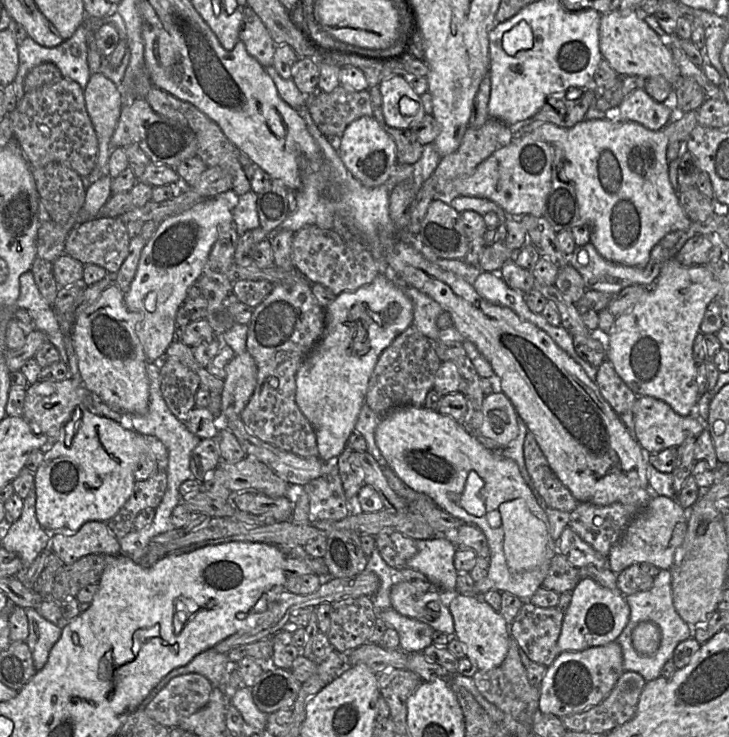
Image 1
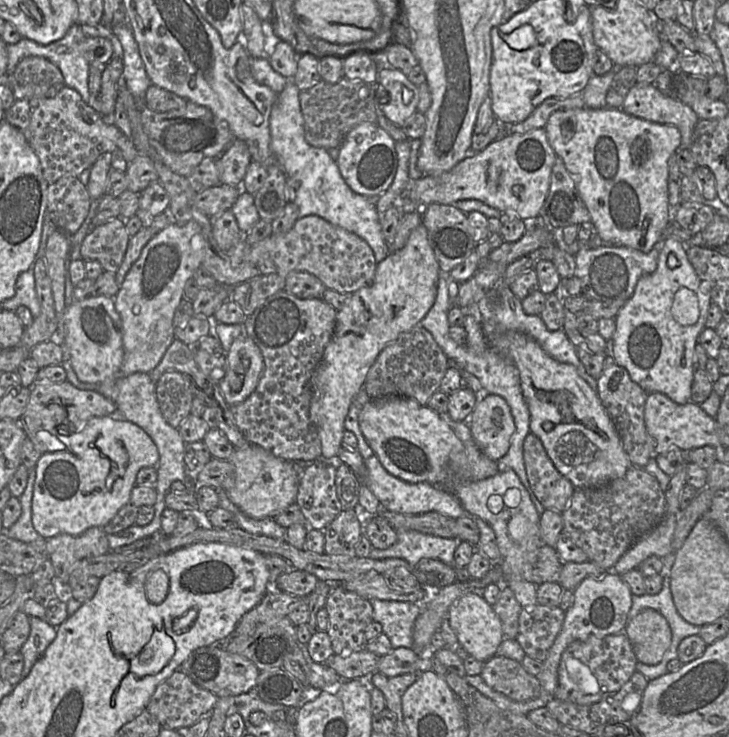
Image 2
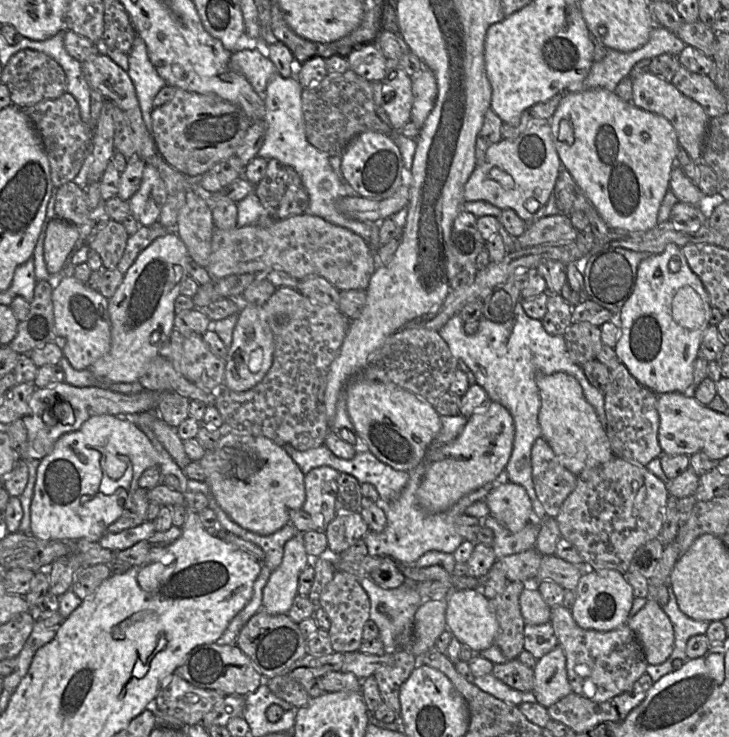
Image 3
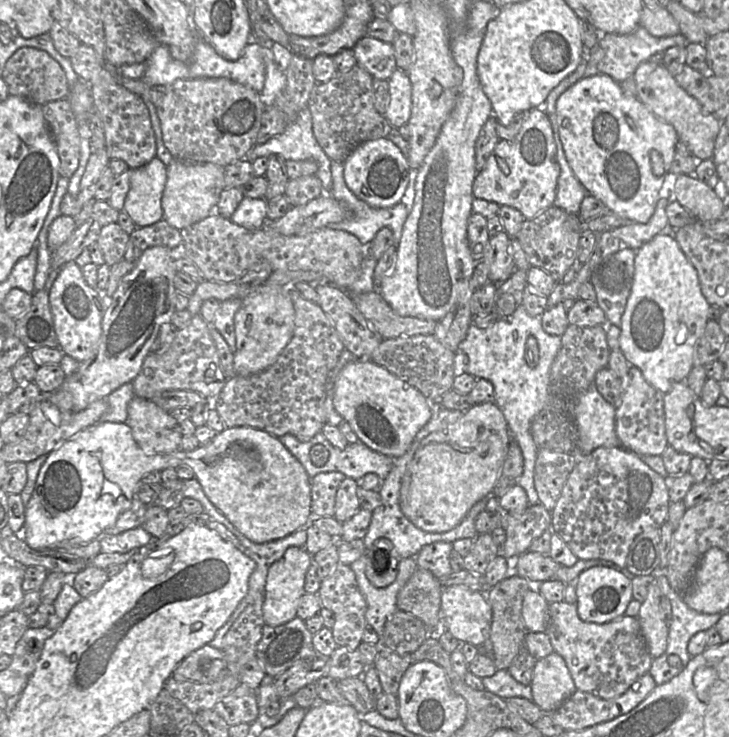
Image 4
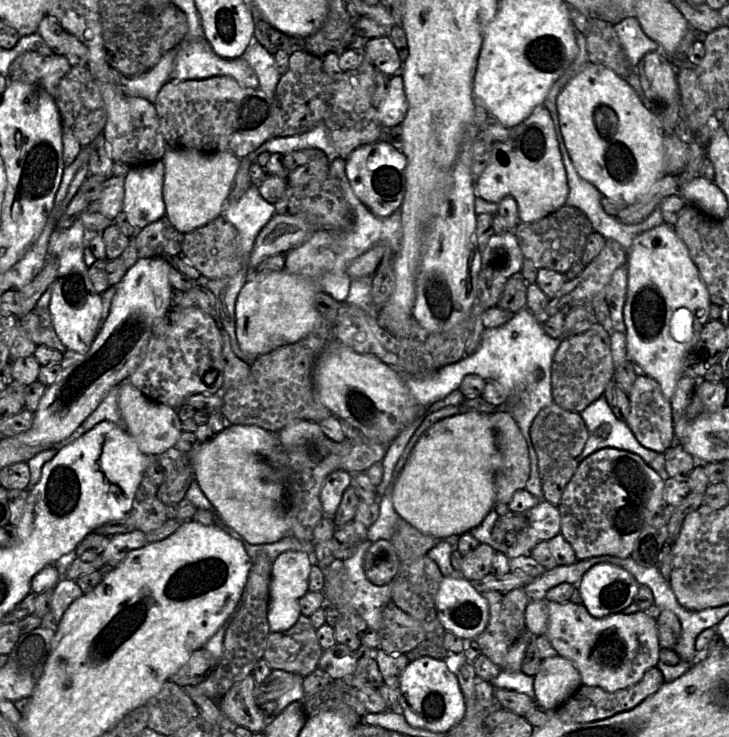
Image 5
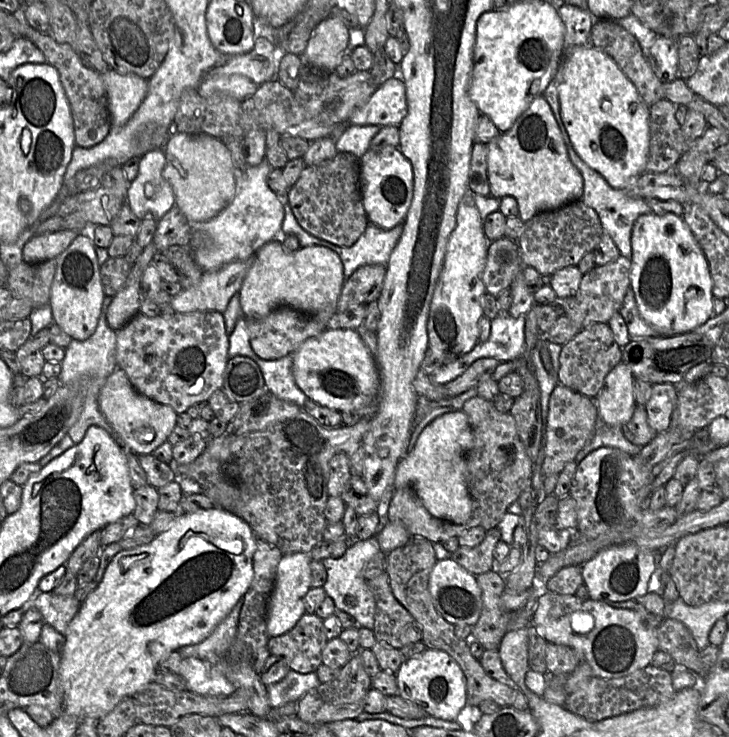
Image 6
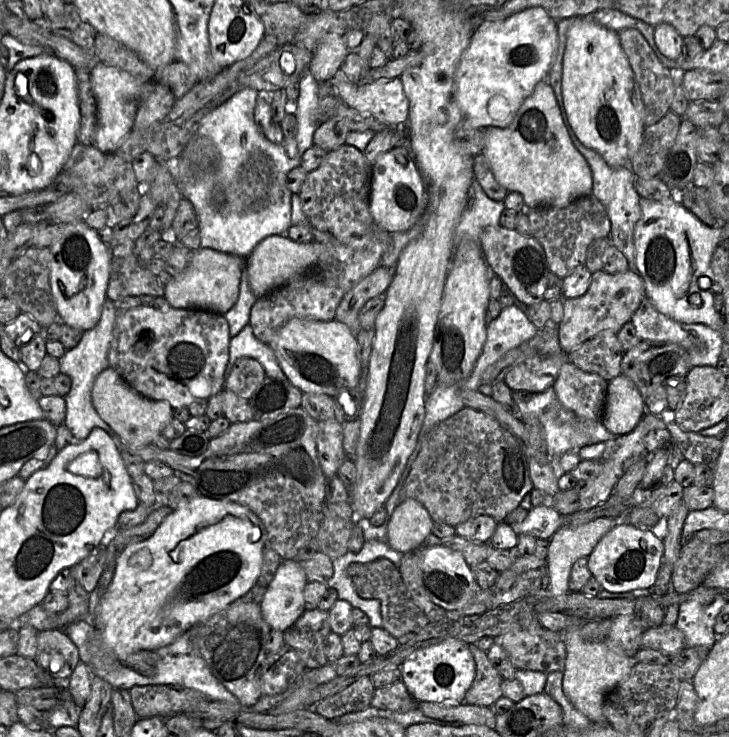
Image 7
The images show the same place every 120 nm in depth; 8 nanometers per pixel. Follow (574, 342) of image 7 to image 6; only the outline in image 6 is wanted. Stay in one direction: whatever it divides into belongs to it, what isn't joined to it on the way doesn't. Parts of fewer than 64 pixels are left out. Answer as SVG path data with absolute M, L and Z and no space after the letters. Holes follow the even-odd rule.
M620 255L616 260L604 265L595 266L581 279L577 292L567 298L558 298L554 301L554 306L564 309L566 315L572 323L583 330L595 323L607 323L610 318L619 313L624 297L630 288L631 261Z

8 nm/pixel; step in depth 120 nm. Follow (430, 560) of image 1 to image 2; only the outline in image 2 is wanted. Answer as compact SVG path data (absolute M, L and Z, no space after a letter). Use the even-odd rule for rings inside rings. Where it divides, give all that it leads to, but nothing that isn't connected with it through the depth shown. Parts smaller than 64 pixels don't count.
M396 529L397 541L387 549L372 548L371 559L401 558L411 566L416 566L421 559L438 559L457 568L454 553L458 546L457 538L443 538L415 530Z

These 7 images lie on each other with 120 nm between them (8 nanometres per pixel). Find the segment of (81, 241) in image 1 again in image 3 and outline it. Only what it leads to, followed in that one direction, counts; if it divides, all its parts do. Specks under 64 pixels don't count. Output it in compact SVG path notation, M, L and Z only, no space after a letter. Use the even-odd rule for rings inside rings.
M111 220L90 241L88 247L101 257L106 269L116 268L121 260L129 235L121 222Z

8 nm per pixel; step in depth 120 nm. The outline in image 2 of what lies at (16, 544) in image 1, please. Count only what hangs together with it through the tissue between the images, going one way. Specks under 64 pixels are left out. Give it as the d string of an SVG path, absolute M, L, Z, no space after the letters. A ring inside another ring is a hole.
M36 467L30 468L26 489L19 497L22 513L9 529L3 530L7 536L25 543L46 542L46 539L35 530L32 523L32 501L35 478Z

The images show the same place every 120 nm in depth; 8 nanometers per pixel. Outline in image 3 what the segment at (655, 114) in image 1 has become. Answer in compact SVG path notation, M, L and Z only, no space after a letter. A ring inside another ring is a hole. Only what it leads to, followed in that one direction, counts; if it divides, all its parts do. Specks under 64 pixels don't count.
M649 71L633 79L632 93L632 104L666 118L677 133L679 145L686 150L691 160L701 161L704 138L710 120L701 105L683 95L671 81L665 81Z

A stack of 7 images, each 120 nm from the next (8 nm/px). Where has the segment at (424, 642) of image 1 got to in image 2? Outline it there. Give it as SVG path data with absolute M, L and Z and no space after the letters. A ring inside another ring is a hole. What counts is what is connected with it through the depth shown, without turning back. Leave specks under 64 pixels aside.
M372 598L369 602L373 607L373 620L382 625L392 648L412 648L414 623L424 607L425 598L416 602Z

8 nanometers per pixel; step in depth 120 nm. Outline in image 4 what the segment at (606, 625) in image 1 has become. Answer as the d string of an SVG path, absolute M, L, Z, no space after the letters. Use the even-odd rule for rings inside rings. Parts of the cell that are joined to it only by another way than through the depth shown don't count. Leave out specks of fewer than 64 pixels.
M593 566L581 572L574 582L577 594L577 613L584 622L605 624L625 615L633 599L633 586L621 572L605 566ZM556 652L536 661L530 687L532 701L545 714L556 710L576 691L564 659Z

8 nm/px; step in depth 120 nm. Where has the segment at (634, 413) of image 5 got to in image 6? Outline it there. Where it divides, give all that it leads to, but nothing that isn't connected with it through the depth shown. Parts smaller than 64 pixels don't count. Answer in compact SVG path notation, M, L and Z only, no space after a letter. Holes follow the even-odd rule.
M654 384L651 397L644 408L649 426L656 432L666 431L672 424L672 413L678 400L674 384Z

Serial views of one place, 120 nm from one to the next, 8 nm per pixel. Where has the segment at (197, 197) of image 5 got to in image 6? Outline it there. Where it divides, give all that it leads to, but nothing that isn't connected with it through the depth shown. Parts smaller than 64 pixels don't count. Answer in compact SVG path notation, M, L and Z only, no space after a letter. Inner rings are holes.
M173 132L164 146L166 165L163 176L171 185L175 206L190 222L203 222L212 219L226 208L235 195L235 170L231 153L224 141L206 134Z

